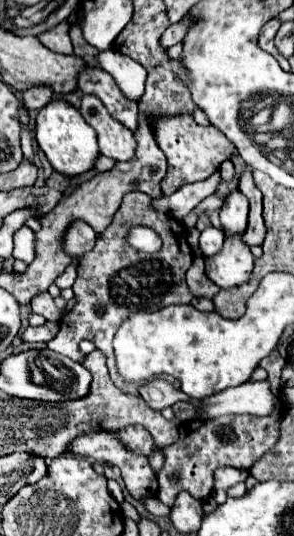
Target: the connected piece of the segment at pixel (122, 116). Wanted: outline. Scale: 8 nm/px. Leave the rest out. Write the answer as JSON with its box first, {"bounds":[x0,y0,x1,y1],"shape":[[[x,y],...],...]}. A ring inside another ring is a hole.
{"bounds":[79,67,139,133],"shape":[[[89,67],[87,75],[79,75],[79,89],[85,95],[95,95],[97,99],[101,99],[101,103],[105,105],[105,109],[113,119],[123,123],[133,133],[137,133],[139,105],[137,101],[131,101],[121,93],[121,89],[115,85],[109,73]]]}

